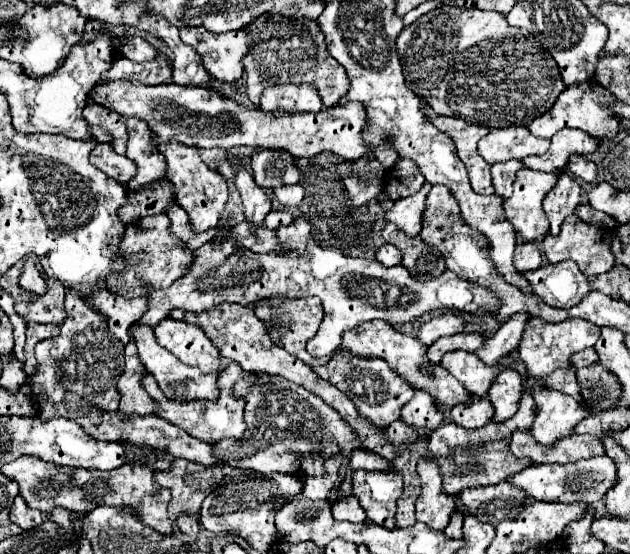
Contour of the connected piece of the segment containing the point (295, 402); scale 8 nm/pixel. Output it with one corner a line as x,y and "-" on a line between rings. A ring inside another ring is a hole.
259,374
257,384
245,384
239,382
235,386
235,396
245,398
245,424
247,430
239,440
219,440
215,444
215,454
219,458
233,466
233,468
245,468
245,470
257,470
257,472
283,472
283,474
295,474
295,466
303,476
321,476
323,460
331,454
343,452
347,458
351,456
351,450
359,448
359,440
353,434
353,430
339,418
339,414
329,408
321,398
307,392
303,386
297,386
281,376
271,374
-
307,452
321,452
323,458
319,460
299,460
297,454

